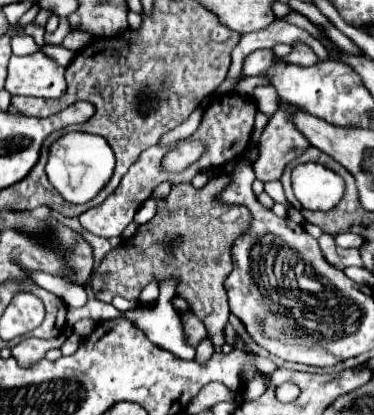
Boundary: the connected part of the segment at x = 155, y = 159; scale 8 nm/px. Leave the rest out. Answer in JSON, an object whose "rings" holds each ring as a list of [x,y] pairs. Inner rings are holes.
{"rings":[[[151,146],[147,148],[145,152],[141,152],[141,156],[137,158],[135,164],[131,164],[129,172],[123,176],[119,188],[99,206],[87,210],[85,214],[79,216],[81,224],[85,230],[97,234],[97,236],[105,236],[105,238],[111,238],[111,236],[121,236],[121,232],[127,228],[127,224],[133,220],[135,212],[139,210],[139,206],[151,196],[151,192],[165,180],[165,178],[159,178],[159,160],[167,154],[169,148],[165,146]]]}

